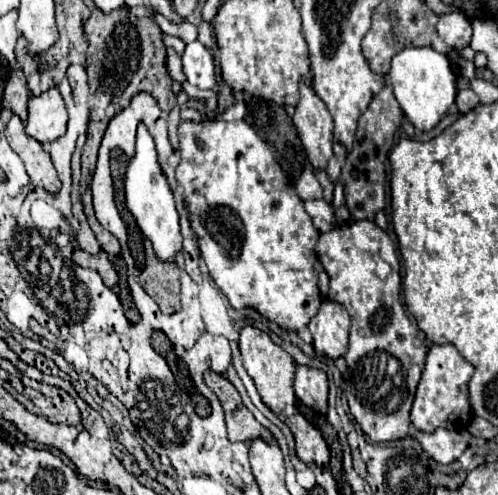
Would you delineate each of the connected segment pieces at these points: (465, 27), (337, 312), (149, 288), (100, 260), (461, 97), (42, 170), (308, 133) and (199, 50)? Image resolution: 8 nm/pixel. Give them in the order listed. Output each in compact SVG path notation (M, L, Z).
M450 12L450 14L440 16L440 20L438 20L438 34L450 48L462 50L472 40L472 26L462 14Z
M324 300L318 314L308 324L314 336L314 348L332 360L344 356L349 341L350 316L344 306L334 300Z
M146 242L146 266L140 274L140 286L156 300L164 314L180 310L180 268L176 262L160 262L151 242Z
M78 248L78 250L74 250L72 260L76 264L84 266L84 268L94 268L102 276L102 280L104 280L104 284L108 288L112 288L116 284L116 280L118 280L118 274L116 274L116 270L114 270L108 254L102 252L102 250L98 254L88 254L88 252L84 252L84 250Z
M466 88L466 90L460 90L460 92L458 92L456 104L458 104L458 110L460 110L462 114L466 114L466 112L470 112L472 108L476 108L480 102L478 102L478 96L474 94L474 90L472 90L472 88Z
M16 116L10 118L10 122L4 130L4 136L10 142L10 148L22 158L30 180L40 188L58 192L60 178L58 178L56 168L50 160L50 154L42 148L40 142L36 142L32 136L28 136L24 132L24 124L20 118L16 118Z
M300 82L300 102L292 120L310 164L314 168L324 168L328 164L328 158L332 158L334 120L320 96L314 92L312 84Z
M198 40L186 44L186 50L182 54L182 66L190 84L202 90L214 88L214 58L208 48L202 46Z

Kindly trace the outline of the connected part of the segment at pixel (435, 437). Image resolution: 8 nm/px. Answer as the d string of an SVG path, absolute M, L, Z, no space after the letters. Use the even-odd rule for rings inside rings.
M438 428L432 434L418 432L416 438L422 444L422 448L440 464L456 462L470 444L470 432L468 430L456 432L456 430Z

